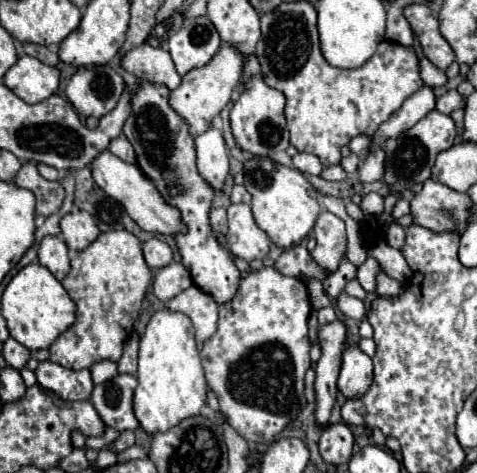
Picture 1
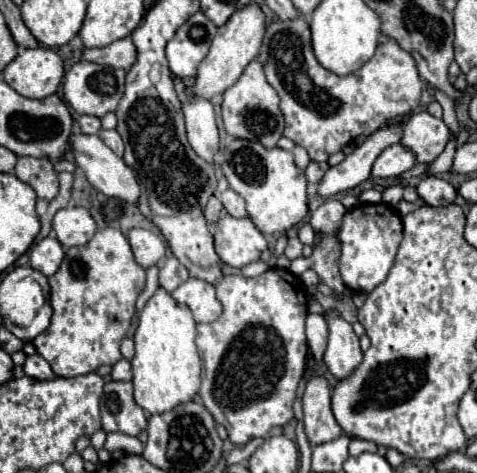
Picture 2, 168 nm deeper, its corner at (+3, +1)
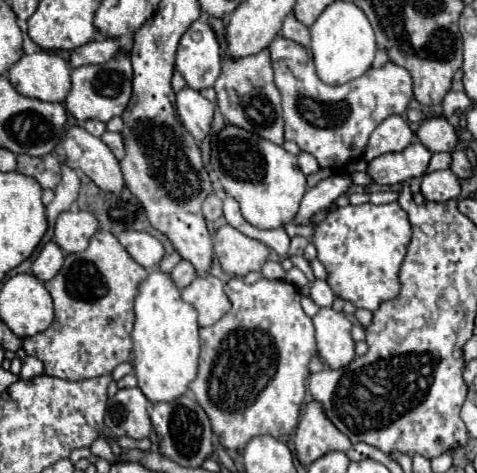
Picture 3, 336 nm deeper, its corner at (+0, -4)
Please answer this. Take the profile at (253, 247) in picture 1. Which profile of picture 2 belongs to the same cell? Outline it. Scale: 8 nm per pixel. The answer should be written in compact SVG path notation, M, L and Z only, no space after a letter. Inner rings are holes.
M228 214L218 220L214 244L222 262L232 268L242 268L260 260L260 254L268 246L250 218L232 218Z

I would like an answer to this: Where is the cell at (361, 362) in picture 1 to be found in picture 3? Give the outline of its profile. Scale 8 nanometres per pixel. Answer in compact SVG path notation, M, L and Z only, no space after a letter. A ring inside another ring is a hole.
M331 307L319 309L313 317L315 325L315 339L319 357L331 369L343 369L351 359L355 359L355 341L351 337L351 321L345 313L337 313Z

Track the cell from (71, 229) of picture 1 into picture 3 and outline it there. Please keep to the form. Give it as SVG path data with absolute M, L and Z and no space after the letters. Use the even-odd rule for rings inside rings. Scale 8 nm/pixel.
M65 211L57 217L53 241L65 253L81 253L87 249L91 235L99 229L99 223L89 211Z

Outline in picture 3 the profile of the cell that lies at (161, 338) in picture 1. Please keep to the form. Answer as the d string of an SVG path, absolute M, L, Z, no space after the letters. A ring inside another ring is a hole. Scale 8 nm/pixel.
M157 269L149 271L149 277L139 285L139 293L135 297L135 327L133 327L133 369L139 381L139 389L143 395L155 403L169 403L171 399L179 399L189 389L191 379L197 375L197 361L199 361L199 325L197 325L197 311L189 303L181 299L181 291L173 285L167 273Z

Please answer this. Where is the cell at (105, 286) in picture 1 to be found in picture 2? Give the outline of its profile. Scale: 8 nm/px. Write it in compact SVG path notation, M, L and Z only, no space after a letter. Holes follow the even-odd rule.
M102 228L94 234L94 238L86 246L68 248L58 272L48 278L50 282L50 304L52 304L52 320L50 326L38 334L32 344L36 352L52 366L56 376L72 378L80 374L88 374L100 368L100 364L116 364L120 354L120 342L130 330L132 318L136 316L136 298L146 286L146 270L134 260L128 238L116 228Z

